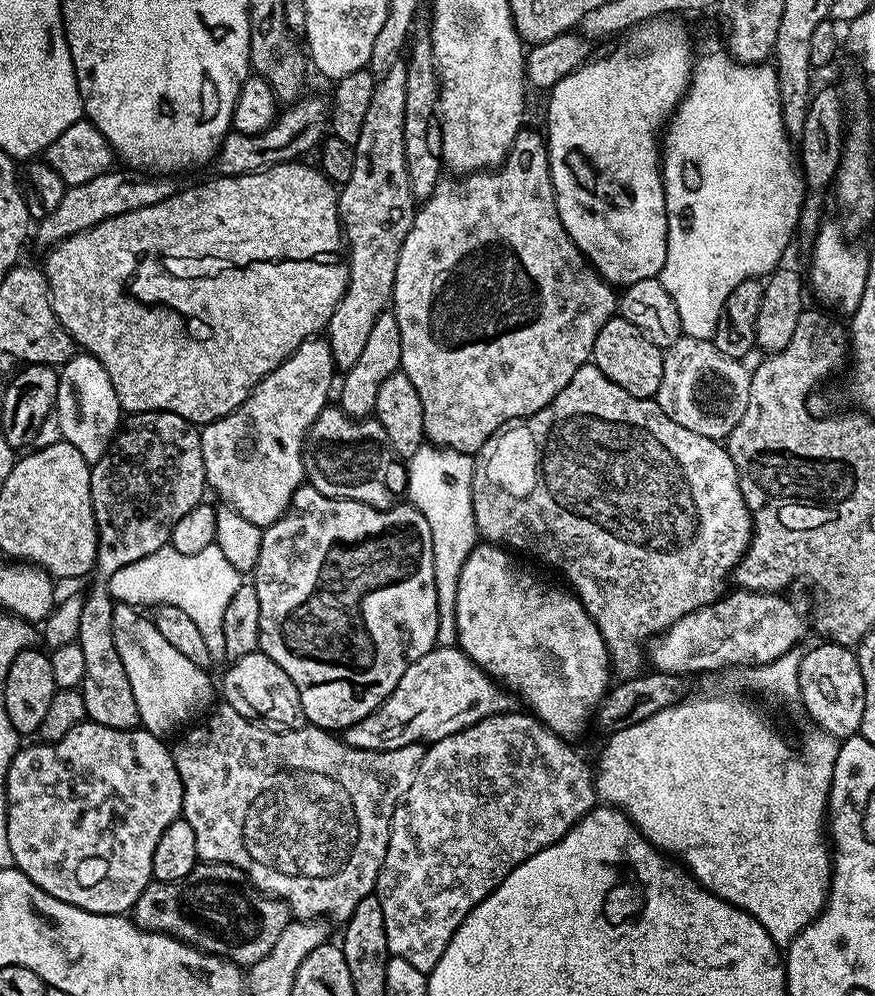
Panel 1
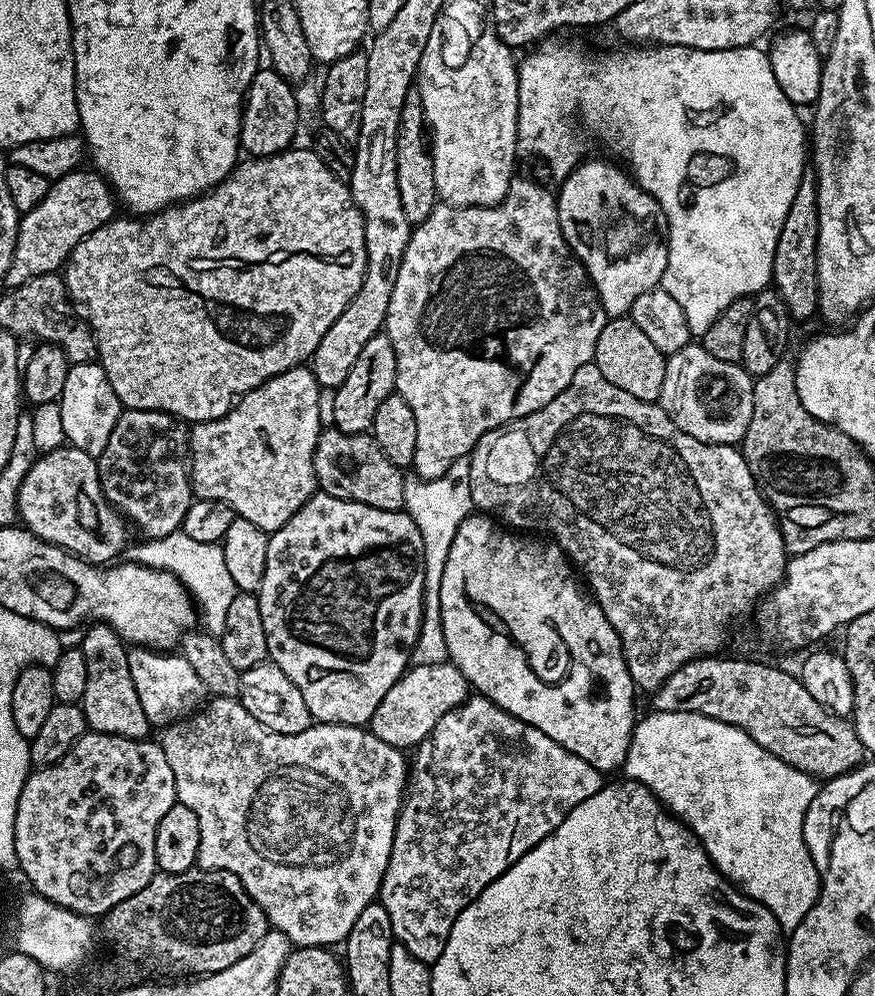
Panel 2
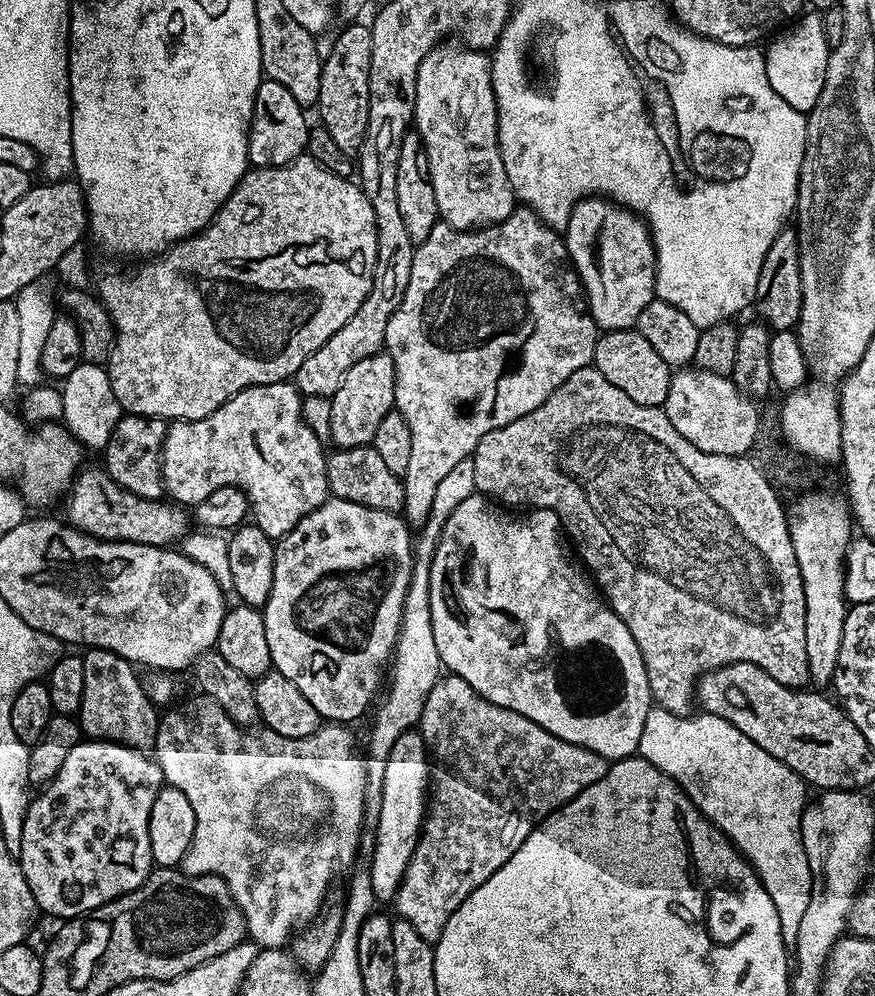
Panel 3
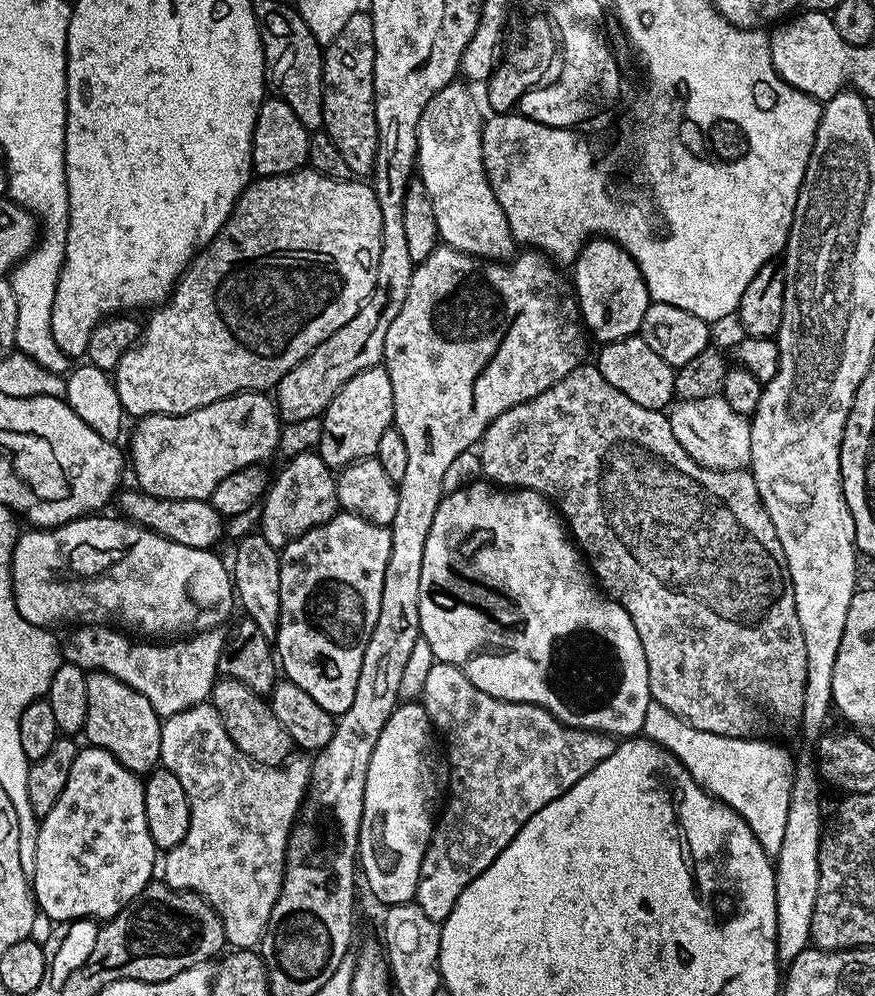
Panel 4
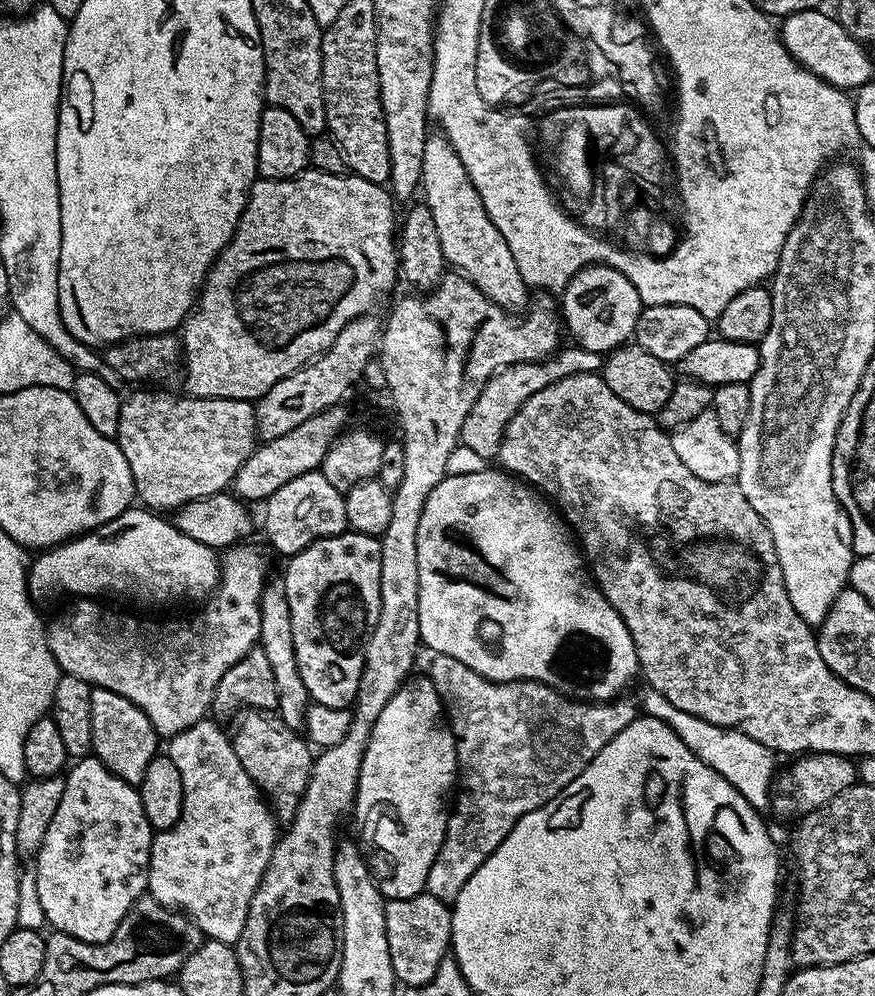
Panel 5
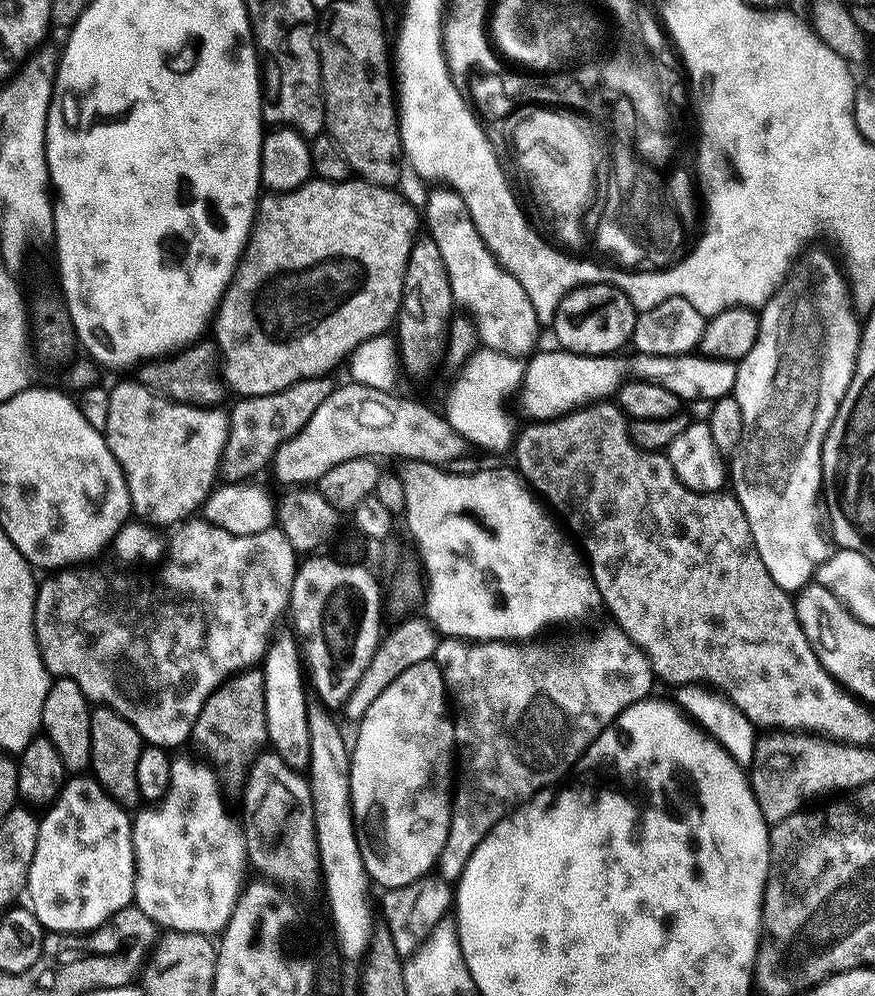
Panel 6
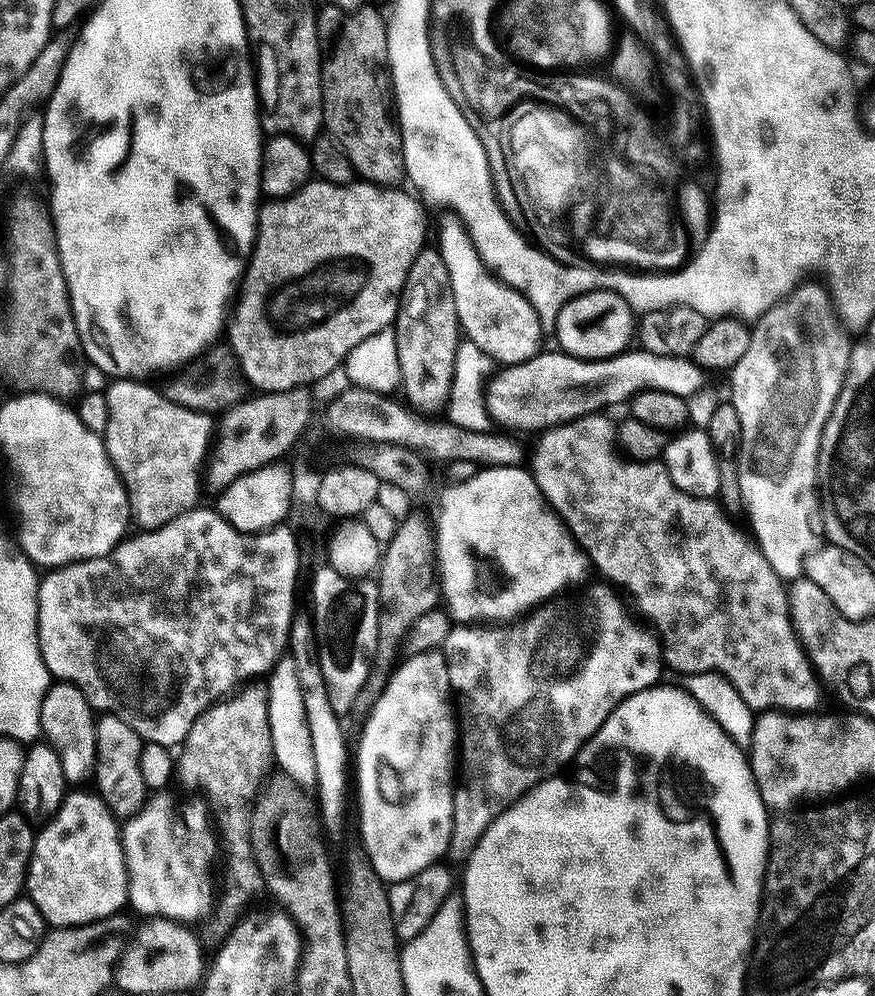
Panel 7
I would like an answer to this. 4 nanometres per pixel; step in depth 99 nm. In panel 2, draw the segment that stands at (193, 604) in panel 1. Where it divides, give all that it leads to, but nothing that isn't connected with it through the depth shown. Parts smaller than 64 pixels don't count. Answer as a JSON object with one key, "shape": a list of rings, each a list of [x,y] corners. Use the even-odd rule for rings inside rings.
{"shape":[[[183,530],[171,532],[157,540],[145,539],[140,543],[144,544],[133,543],[127,549],[127,559],[147,568],[158,568],[162,572],[169,572],[178,577],[184,583],[188,593],[192,595],[203,627],[213,636],[220,637],[224,633],[230,602],[234,602],[238,591],[234,586],[234,578],[230,578],[230,570],[226,570],[223,547],[210,542],[197,542],[186,535]]]}

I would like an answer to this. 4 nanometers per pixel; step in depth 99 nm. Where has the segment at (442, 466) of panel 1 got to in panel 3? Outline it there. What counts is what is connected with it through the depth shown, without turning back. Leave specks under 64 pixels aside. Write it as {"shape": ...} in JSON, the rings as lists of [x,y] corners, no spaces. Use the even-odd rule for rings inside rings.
{"shape":[[[469,458],[458,462],[458,466],[450,469],[450,474],[438,482],[438,491],[434,494],[434,506],[428,515],[428,521],[423,524],[421,536],[414,542],[414,559],[412,561],[412,577],[406,590],[400,637],[396,639],[396,650],[392,653],[390,669],[392,668],[392,689],[388,697],[380,704],[376,712],[376,721],[372,724],[372,733],[368,736],[368,765],[369,785],[378,786],[384,777],[384,763],[394,746],[394,742],[404,732],[411,732],[420,723],[420,715],[424,709],[424,699],[436,685],[442,675],[442,665],[438,654],[438,645],[434,642],[434,626],[430,622],[430,566],[434,558],[436,540],[440,536],[446,518],[459,506],[466,502],[476,492],[474,482],[474,462]]]}

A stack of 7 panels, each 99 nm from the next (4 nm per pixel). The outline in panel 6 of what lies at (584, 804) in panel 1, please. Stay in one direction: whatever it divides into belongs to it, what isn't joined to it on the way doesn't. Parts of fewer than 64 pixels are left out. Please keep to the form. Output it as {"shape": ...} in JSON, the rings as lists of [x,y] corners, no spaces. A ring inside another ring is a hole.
{"shape":[[[620,631],[618,638],[606,638],[602,634],[596,634],[588,640],[584,648],[580,648],[580,652],[576,652],[576,658],[574,662],[570,658],[566,660],[560,660],[564,656],[554,656],[552,658],[548,656],[548,649],[546,649],[546,656],[544,652],[538,652],[538,642],[526,643],[526,642],[473,642],[471,640],[458,640],[455,638],[444,638],[439,641],[436,648],[435,662],[440,668],[440,673],[444,675],[444,686],[447,695],[450,697],[451,707],[454,709],[454,727],[456,729],[456,748],[458,749],[458,775],[454,780],[454,795],[452,798],[452,817],[450,818],[450,834],[446,834],[446,846],[442,846],[442,854],[438,861],[438,876],[439,879],[445,882],[459,881],[460,876],[466,870],[466,862],[470,862],[470,858],[474,854],[474,850],[480,845],[486,837],[490,834],[492,827],[504,817],[509,816],[511,812],[516,811],[521,804],[528,803],[533,796],[537,796],[540,792],[551,789],[551,784],[559,785],[564,775],[569,771],[570,773],[575,769],[576,764],[579,762],[580,757],[583,756],[584,751],[591,746],[592,743],[598,738],[598,734],[602,734],[606,729],[613,727],[616,723],[616,719],[622,714],[622,710],[626,710],[631,704],[636,704],[639,700],[645,699],[649,695],[648,692],[654,685],[654,677],[652,675],[652,667],[648,661],[648,656],[637,646],[632,639],[626,635],[625,632]],[[540,696],[546,696],[546,700],[550,700],[550,708],[556,706],[556,714],[558,714],[558,720],[560,718],[566,718],[566,716],[572,716],[574,718],[574,730],[562,734],[562,736],[544,736],[542,744],[534,744],[534,746],[528,746],[528,750],[518,750],[518,744],[510,744],[510,738],[508,738],[508,730],[510,730],[510,724],[514,724],[514,720],[518,718],[518,714],[538,714],[540,706]],[[528,754],[544,754],[544,760],[540,764],[540,776],[532,776],[528,772]]]}

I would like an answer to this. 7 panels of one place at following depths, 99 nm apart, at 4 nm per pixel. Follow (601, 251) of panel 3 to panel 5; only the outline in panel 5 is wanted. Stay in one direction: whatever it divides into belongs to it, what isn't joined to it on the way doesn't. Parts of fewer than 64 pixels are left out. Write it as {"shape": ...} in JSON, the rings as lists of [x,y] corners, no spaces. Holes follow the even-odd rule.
{"shape":[[[604,264],[583,268],[564,289],[562,299],[563,327],[567,335],[569,332],[573,336],[571,339],[582,348],[607,354],[633,339],[642,311],[640,295],[638,290],[634,290],[634,286],[630,286],[630,278],[626,278],[618,270]]]}

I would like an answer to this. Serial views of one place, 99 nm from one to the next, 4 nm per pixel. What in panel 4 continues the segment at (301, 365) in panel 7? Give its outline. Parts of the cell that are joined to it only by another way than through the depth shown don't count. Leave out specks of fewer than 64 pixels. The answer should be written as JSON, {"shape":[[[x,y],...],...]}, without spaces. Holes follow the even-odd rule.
{"shape":[[[303,167],[295,172],[287,172],[281,176],[262,176],[253,179],[243,194],[238,198],[230,218],[222,226],[222,230],[215,236],[208,246],[196,253],[192,263],[184,270],[183,276],[176,282],[172,295],[155,309],[148,324],[143,325],[140,333],[140,343],[133,346],[116,364],[114,383],[118,390],[120,405],[129,417],[153,416],[166,414],[167,416],[181,416],[190,410],[198,410],[202,406],[210,406],[210,402],[218,402],[227,396],[234,396],[237,392],[249,390],[272,390],[276,384],[298,362],[305,360],[311,352],[330,334],[342,330],[354,314],[370,298],[378,278],[378,258],[382,254],[382,210],[378,210],[378,198],[374,194],[371,183],[361,182],[359,179],[335,180],[326,178],[320,172],[310,167]]]}

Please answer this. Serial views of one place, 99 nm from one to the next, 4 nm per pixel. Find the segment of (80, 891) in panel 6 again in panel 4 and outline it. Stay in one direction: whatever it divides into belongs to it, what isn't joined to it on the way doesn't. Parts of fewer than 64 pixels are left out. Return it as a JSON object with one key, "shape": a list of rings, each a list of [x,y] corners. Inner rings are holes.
{"shape":[[[84,746],[77,751],[70,778],[58,794],[58,802],[40,820],[34,850],[34,874],[30,887],[36,907],[52,922],[93,919],[107,922],[128,905],[153,879],[152,867],[158,864],[158,849],[146,826],[144,780],[126,770],[118,758],[106,750]]]}

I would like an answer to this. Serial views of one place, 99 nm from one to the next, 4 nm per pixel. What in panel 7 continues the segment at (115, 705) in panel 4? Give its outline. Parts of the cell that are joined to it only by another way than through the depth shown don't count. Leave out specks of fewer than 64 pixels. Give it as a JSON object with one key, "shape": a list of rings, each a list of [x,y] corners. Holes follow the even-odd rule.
{"shape":[[[101,715],[96,722],[96,770],[94,784],[97,784],[98,795],[104,804],[111,809],[117,821],[129,820],[137,816],[150,796],[150,789],[142,778],[140,755],[144,744],[135,732],[122,718]]]}

